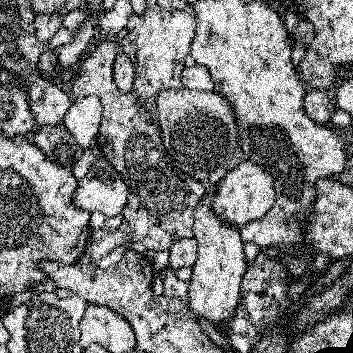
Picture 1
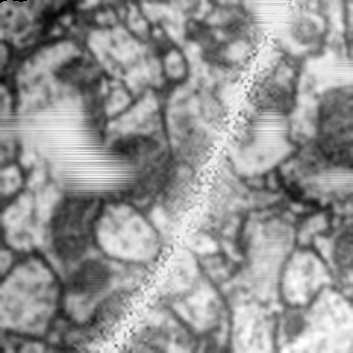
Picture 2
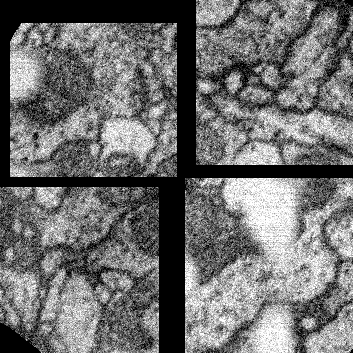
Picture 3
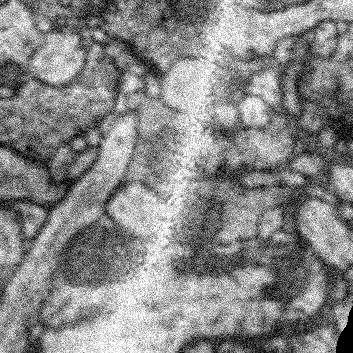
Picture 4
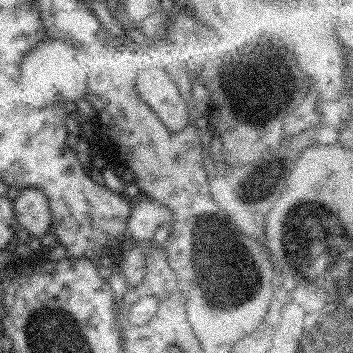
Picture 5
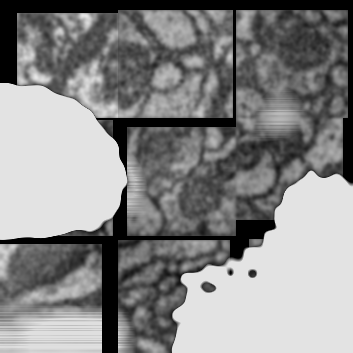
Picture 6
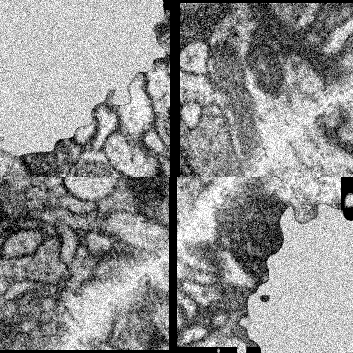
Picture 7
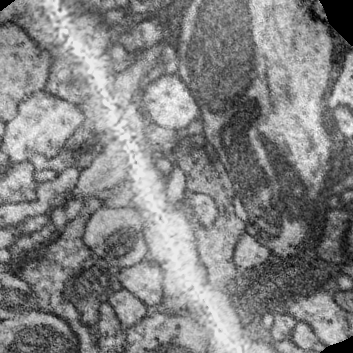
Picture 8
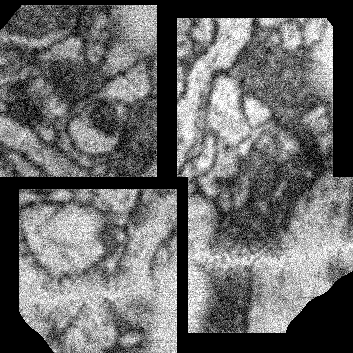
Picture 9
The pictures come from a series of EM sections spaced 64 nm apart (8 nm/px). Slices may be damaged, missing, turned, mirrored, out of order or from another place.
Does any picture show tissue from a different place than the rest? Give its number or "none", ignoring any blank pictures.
5

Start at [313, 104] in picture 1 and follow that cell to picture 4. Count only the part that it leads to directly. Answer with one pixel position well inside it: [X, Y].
[199, 351]

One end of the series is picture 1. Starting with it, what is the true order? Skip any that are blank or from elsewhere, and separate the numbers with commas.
1, 2, 3, 4, 6, 7, 8, 9

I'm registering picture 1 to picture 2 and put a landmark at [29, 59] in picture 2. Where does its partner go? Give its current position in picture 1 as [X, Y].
[255, 3]

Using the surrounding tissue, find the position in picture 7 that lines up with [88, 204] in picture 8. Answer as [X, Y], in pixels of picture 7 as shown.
[88, 211]

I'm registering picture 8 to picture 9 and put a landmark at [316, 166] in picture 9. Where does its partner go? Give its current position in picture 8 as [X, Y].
[316, 198]

